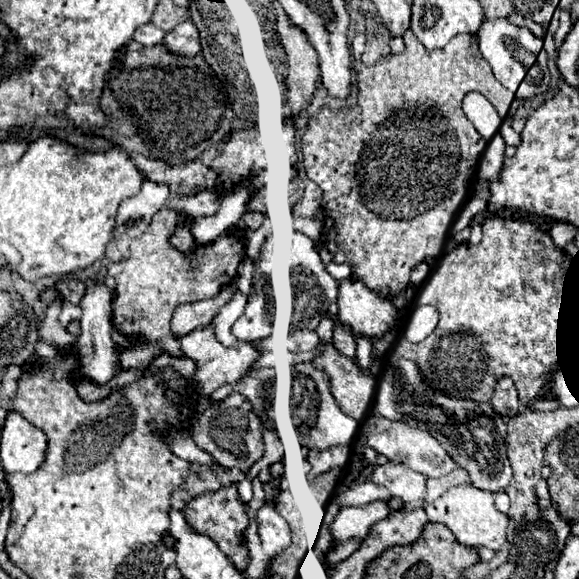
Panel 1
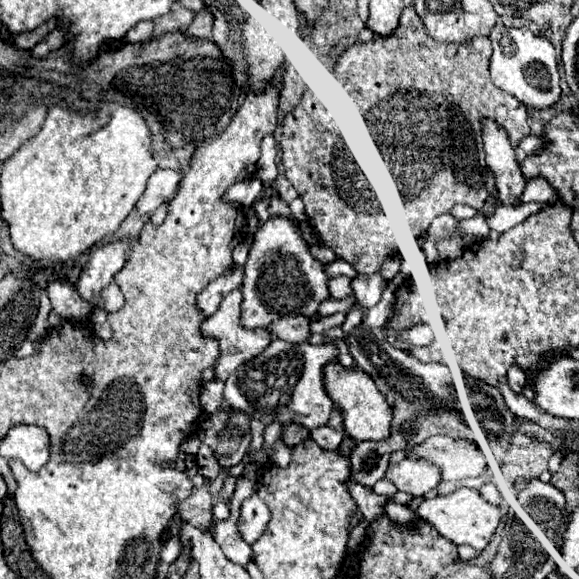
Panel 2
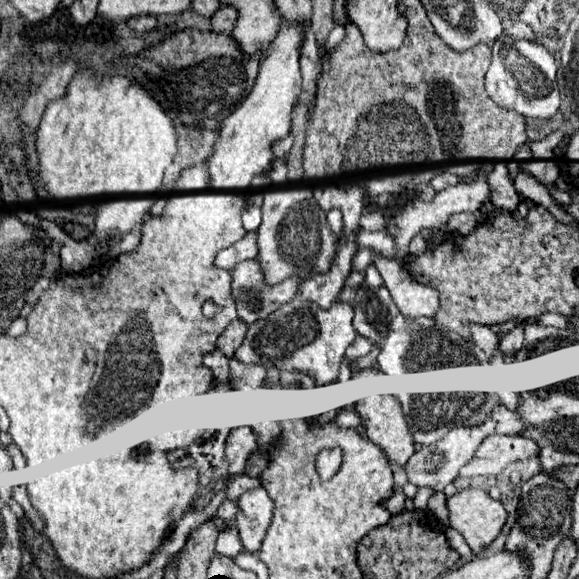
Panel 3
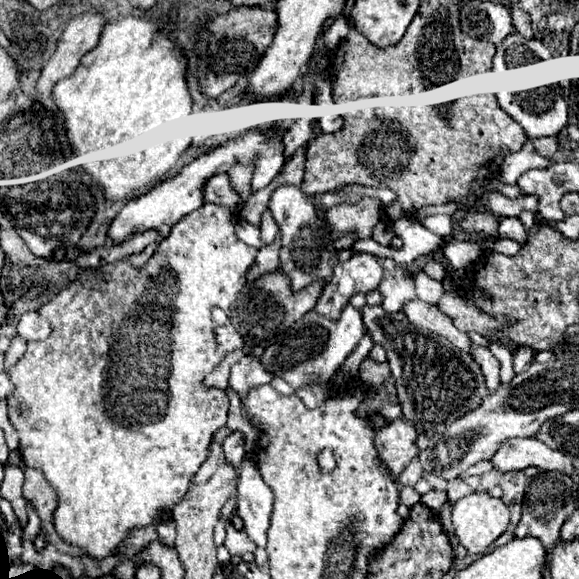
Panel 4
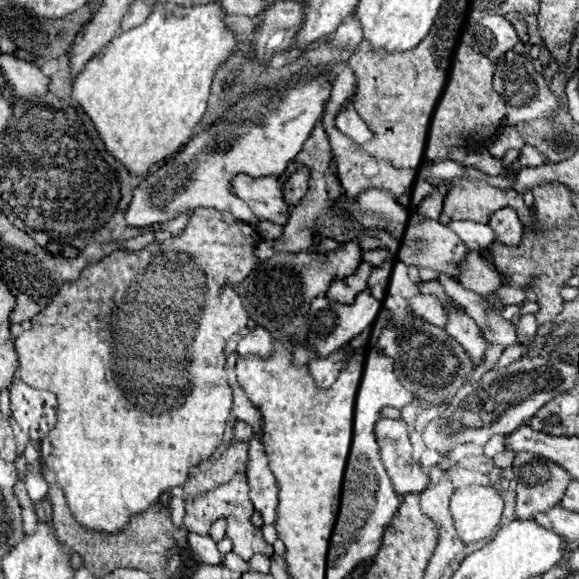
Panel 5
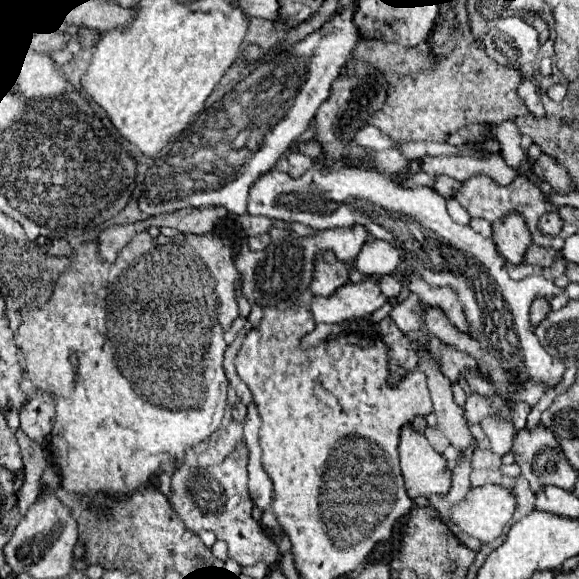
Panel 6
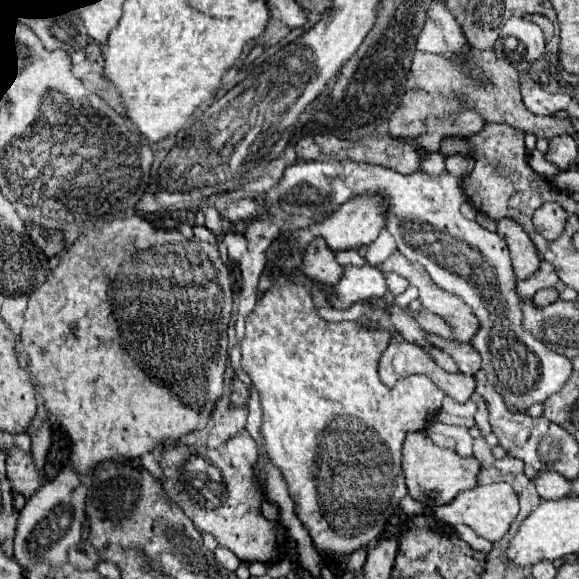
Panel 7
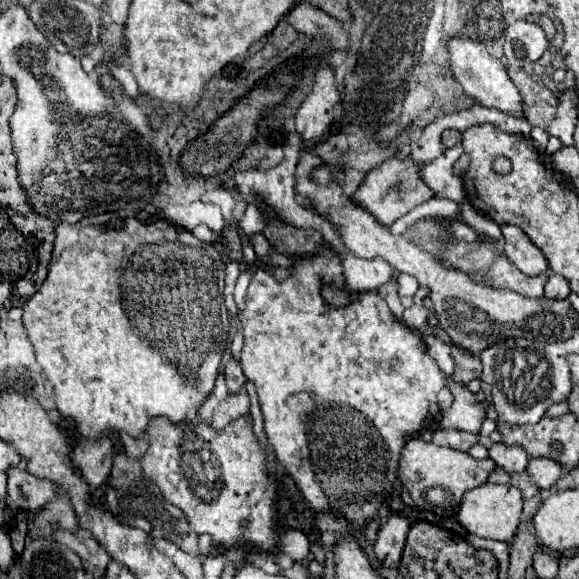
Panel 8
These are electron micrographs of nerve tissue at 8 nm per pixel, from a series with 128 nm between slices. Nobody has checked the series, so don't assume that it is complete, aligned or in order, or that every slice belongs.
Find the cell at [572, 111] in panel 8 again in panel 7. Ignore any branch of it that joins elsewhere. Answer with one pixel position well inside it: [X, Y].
[562, 150]

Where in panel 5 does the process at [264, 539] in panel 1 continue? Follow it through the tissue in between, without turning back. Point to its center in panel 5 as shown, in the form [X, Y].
[264, 487]

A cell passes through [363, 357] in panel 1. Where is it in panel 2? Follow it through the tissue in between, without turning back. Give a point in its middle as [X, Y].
[353, 318]

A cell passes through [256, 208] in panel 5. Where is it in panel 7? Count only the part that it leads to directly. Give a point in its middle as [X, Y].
[459, 255]

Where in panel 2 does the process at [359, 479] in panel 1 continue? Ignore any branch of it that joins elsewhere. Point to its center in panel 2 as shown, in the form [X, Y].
[428, 399]

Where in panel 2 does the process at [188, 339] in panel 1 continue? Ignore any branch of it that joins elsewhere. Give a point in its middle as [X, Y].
[237, 345]

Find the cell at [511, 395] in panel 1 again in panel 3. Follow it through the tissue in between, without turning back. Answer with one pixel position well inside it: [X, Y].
[510, 344]

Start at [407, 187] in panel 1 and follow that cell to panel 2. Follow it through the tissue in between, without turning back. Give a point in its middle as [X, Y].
[397, 136]

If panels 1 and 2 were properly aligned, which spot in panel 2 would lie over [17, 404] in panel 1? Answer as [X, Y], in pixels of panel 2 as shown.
[13, 405]

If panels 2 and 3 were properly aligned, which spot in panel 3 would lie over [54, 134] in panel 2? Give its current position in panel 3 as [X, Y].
[58, 133]

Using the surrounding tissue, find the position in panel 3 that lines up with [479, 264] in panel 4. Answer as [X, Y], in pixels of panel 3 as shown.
[476, 234]

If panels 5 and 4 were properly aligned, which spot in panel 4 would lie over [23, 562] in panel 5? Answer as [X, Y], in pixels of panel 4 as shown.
[20, 567]

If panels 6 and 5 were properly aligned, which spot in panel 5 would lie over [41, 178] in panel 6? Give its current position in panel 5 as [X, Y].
[44, 179]

